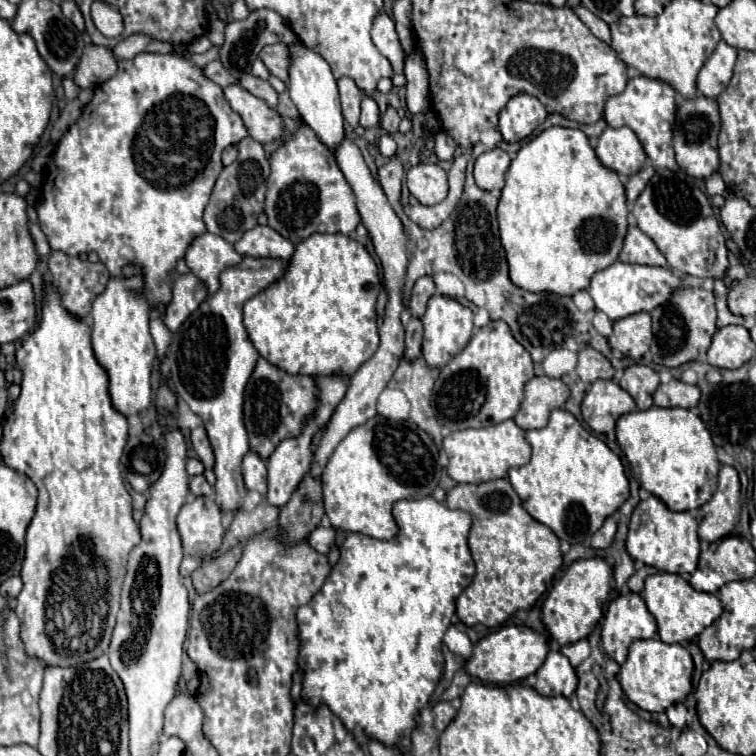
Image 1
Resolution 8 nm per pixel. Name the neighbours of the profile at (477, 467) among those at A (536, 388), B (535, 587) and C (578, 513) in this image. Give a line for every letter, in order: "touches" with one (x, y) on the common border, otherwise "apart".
A: touches (518, 425)
B: touches (482, 481)
C: touches (530, 455)

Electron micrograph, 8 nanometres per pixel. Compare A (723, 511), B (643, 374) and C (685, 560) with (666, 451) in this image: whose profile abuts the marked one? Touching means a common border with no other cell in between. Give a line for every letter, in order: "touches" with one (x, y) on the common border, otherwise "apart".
A: touches (714, 492)
B: touches (645, 409)
C: touches (669, 507)

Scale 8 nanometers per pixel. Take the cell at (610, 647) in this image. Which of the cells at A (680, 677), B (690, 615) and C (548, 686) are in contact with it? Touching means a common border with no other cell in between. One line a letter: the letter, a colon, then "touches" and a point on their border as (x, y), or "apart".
A: touches (632, 642)
B: touches (650, 613)
C: apart

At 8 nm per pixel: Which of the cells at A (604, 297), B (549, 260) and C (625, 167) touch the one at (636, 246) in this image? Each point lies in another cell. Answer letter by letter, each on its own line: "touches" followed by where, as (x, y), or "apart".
A: touches (642, 264)
B: touches (623, 241)
C: apart

